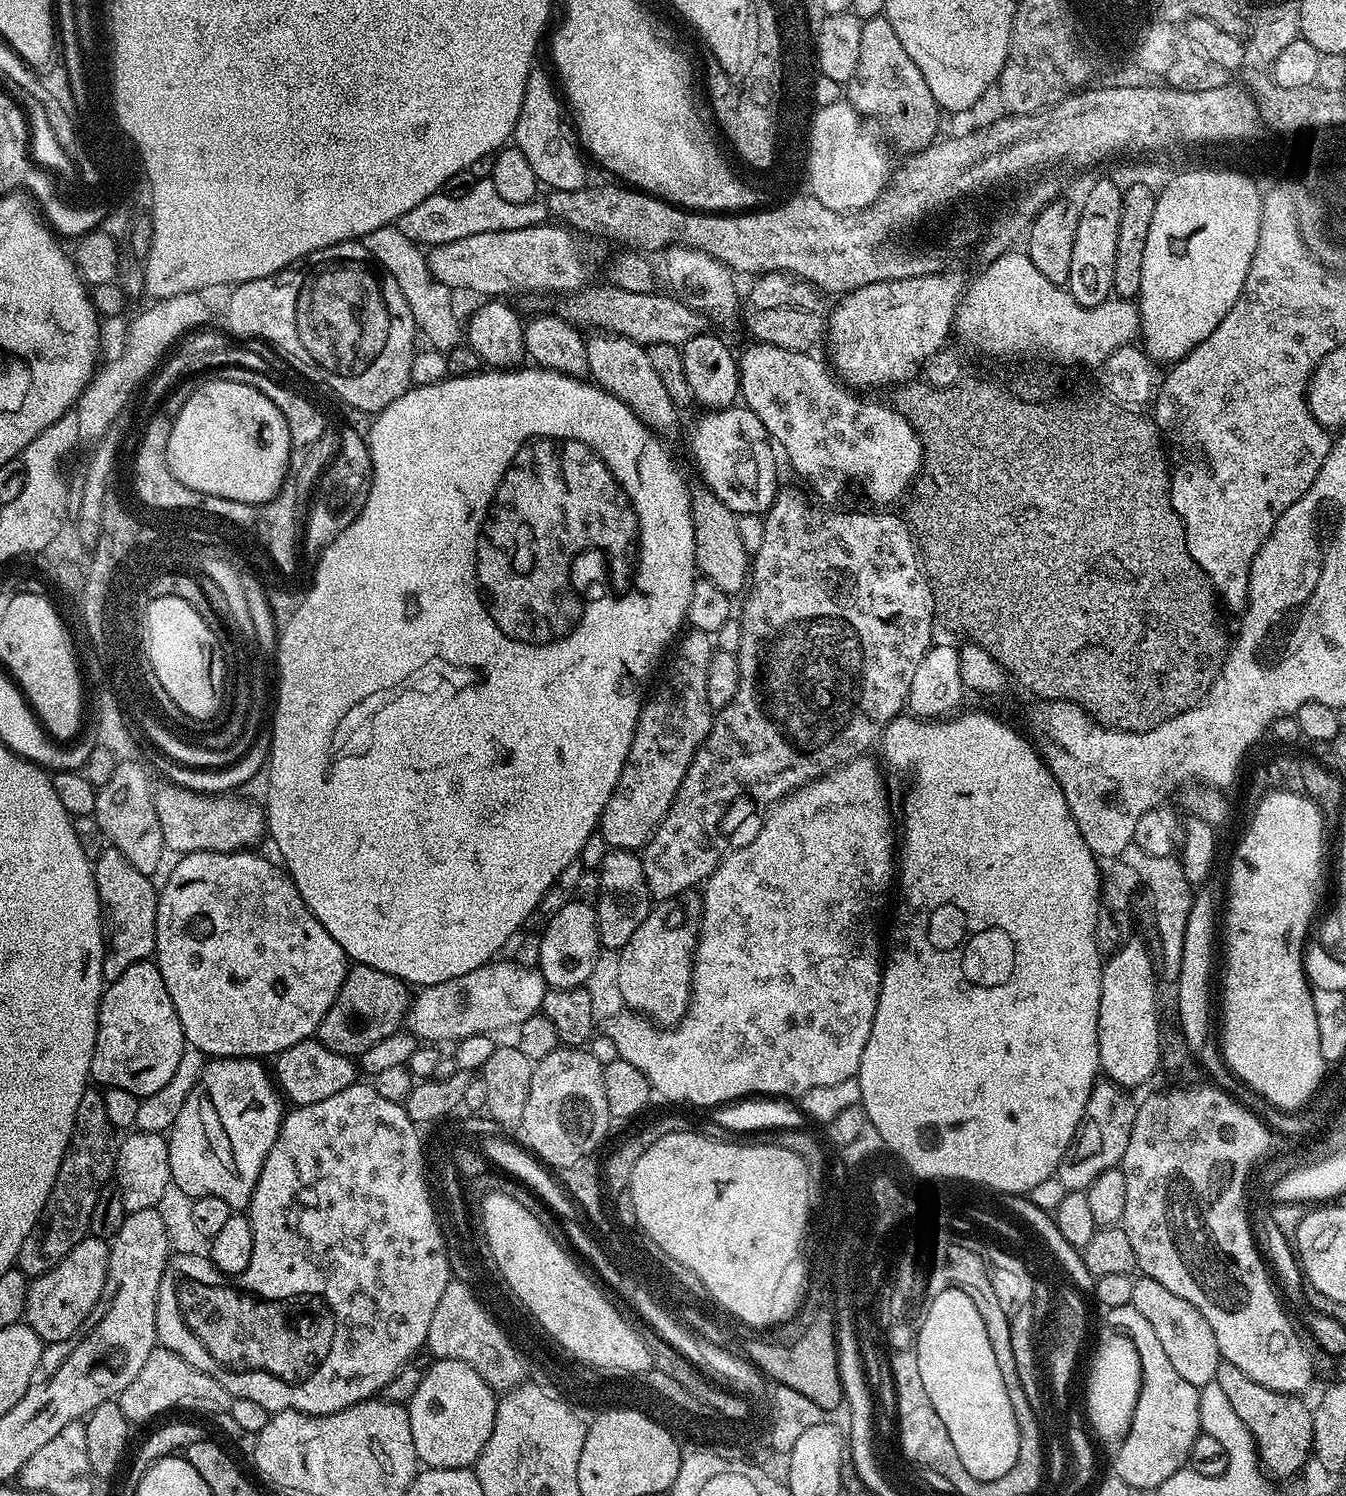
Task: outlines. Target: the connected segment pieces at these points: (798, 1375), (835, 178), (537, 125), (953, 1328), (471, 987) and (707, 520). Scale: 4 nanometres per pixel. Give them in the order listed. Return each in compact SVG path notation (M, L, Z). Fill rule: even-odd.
M829 1315L820 1316L812 1331L796 1347L787 1350L755 1347L752 1360L772 1379L773 1385L781 1384L790 1386L790 1390L798 1390L798 1394L810 1398L810 1402L814 1402L814 1406L818 1406L826 1414L831 1413L831 1408L841 1407L844 1390L840 1381L839 1358L836 1356L835 1326L830 1323Z
M846 100L824 105L810 124L808 184L811 195L828 209L845 214L863 211L874 204L892 178L891 151L882 142L880 126L862 117Z
M539 66L533 67L526 78L526 94L522 98L522 110L518 114L518 122L514 133L514 147L530 162L537 181L545 184L545 189L578 190L585 187L588 172L584 169L584 160L580 157L581 149L574 143L573 137L564 133L564 116L560 113L561 97L553 77L543 72ZM552 80L553 84L552 85ZM556 92L557 96L556 97ZM572 140L573 144L572 145Z
M960 1286L942 1289L940 1298L931 1297L928 1313L924 1316L924 1321L920 1324L920 1333L916 1336L916 1345L914 1351L918 1358L918 1374L922 1374L922 1383L926 1385L926 1394L930 1394L930 1402L934 1402L934 1410L938 1410L938 1418L942 1418L942 1426L946 1426L946 1434L950 1434L950 1442L954 1442L954 1450L958 1450L958 1458L974 1474L974 1478L983 1480L997 1480L1002 1478L1014 1466L1014 1462L1019 1454L1019 1428L1015 1421L1014 1407L1011 1406L1010 1396L1007 1393L1006 1385L1002 1380L1002 1373L998 1368L998 1361L994 1358L994 1350L991 1348L990 1338L987 1337L986 1325L982 1320L982 1314L979 1313L979 1306L971 1295L960 1289Z
M489 961L456 979L423 985L409 1003L404 1019L406 1028L424 1040L459 1042L466 1037L519 1027L543 1007L548 987L537 969L498 961Z
M700 486L700 489L691 493L692 521L694 522L694 546L696 547L696 566L699 575L705 580L714 582L722 591L729 594L743 593L750 580L750 554L742 546L742 538L738 535L737 515L730 511L717 496L712 493L711 487Z

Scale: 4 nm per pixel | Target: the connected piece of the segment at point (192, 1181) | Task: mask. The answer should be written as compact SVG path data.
M244 1054L225 1056L228 1056L225 1060L212 1058L205 1063L204 1073L182 1102L182 1110L178 1110L178 1118L174 1118L167 1133L170 1174L175 1191L177 1188L185 1192L188 1198L213 1196L222 1198L222 1202L234 1210L244 1210L257 1195L262 1166L266 1162L266 1154L270 1154L270 1146L274 1146L278 1138L286 1108L269 1069L267 1072L258 1061L247 1060Z

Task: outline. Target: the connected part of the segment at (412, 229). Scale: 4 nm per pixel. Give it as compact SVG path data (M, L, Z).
M491 178L477 180L476 185L462 198L446 198L437 194L418 202L414 210L402 214L398 227L406 238L421 246L435 246L446 242L458 242L458 238L470 238L470 234L486 234L502 230L522 230L535 224L545 223L549 219L548 206L543 199L537 198L528 204L506 202L506 198L494 190Z

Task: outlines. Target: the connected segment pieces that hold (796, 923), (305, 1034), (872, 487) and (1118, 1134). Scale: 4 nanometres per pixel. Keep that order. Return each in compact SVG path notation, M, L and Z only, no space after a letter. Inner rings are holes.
M868 759L851 760L849 764L835 768L826 776L817 776L806 786L776 801L767 809L760 833L737 852L729 851L707 880L703 881L704 913L700 918L699 936L692 960L691 1000L679 1024L676 1027L659 1027L631 1010L623 1010L607 1021L606 1033L614 1040L618 1056L645 1075L651 1091L657 1097L665 1096L680 1104L697 1104L700 1108L711 1109L757 1094L764 1098L799 1098L814 1086L835 1086L837 1082L851 1080L859 1073L862 1050L866 1050L866 1041L874 1026L880 983L884 977L884 964L880 960L880 911L888 900L888 891L891 888L893 891L894 873L898 868L898 840L892 837L888 788L880 773L881 765Z
M241 850L238 852L190 852L181 855L177 859L180 861L169 870L168 877L164 880L164 888L162 884L158 892L154 962L170 994L170 1002L174 1002L174 1010L178 1010L178 1022L182 1022L185 1041L205 1054L219 1053L216 1052L219 1048L244 1050L247 1044L260 1044L262 1051L276 1054L282 1048L289 1048L291 1044L309 1039L317 1031L323 1016L326 1015L343 986L346 957L342 946L338 946L338 942L330 938L326 926L322 926L322 922L318 922L316 915L308 909L291 875L275 859L267 860L258 853L259 851L256 850Z
M752 342L752 345L750 345L749 348L746 349L744 353L742 354L739 353L739 356L738 356L738 367L740 369L739 399L742 401L743 407L748 408L751 412L753 412L755 416L758 418L758 422L762 422L762 426L765 428L765 430L767 430L769 437L771 437L771 439L775 441L775 443L776 443L776 440L778 443L780 443L781 449L779 448L779 451L782 453L782 456L783 456L782 451L784 451L784 456L786 459L788 459L789 466L792 467L793 470L796 471L797 474L800 475L801 478L804 479L805 482L809 484L809 486L807 485L807 487L811 489L813 493L815 493L814 491L816 491L817 494L820 495L822 499L824 500L834 499L835 496L838 495L839 492L842 491L843 488L846 487L847 484L851 482L851 480L864 480L864 492L866 495L869 496L870 499L873 500L874 503L876 503L873 505L896 506L892 504L898 503L900 499L902 499L901 501L905 499L906 493L909 491L910 485L913 483L913 481L915 481L916 477L920 475L920 469L924 467L924 447L922 446L922 442L918 438L918 434L916 433L915 430L913 430L911 422L909 422L907 418L904 417L903 414L901 414L901 412L897 412L895 408L889 406L887 403L884 403L885 404L884 405L884 404L879 404L879 402L876 400L863 400L863 398L860 397L863 395L857 394L855 391L853 391L851 387L845 386L843 383L841 383L839 379L837 379L835 375L833 375L833 373L830 371L829 365L825 363L823 359L821 359L822 361L815 360L814 357L815 355L809 354L807 352L791 352L790 350L786 350L785 348L779 348L778 346L774 346L773 344L766 344L763 342Z
M1107 1078L1097 1079L1096 1085L1090 1090L1080 1128L1056 1168L1055 1176L1069 1192L1085 1191L1094 1182L1094 1178L1098 1178L1098 1174L1111 1168L1119 1168L1120 1161L1126 1154L1126 1146L1130 1146L1130 1130L1134 1130L1138 1107L1137 1101L1132 1101L1128 1096L1131 1095L1125 1089Z

